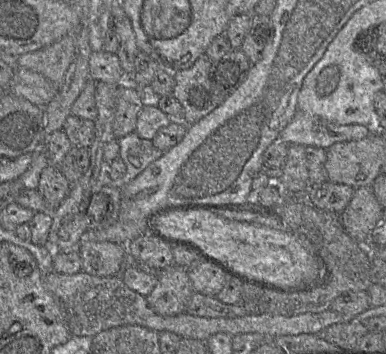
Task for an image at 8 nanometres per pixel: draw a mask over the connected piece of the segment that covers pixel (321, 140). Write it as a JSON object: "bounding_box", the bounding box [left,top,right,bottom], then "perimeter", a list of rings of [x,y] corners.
{"bounding_box":[279,111,370,148],"perimeter":[[[297,111],[294,118],[281,131],[279,140],[287,145],[329,148],[331,145],[361,140],[370,134],[367,125],[339,125],[321,117]]]}

